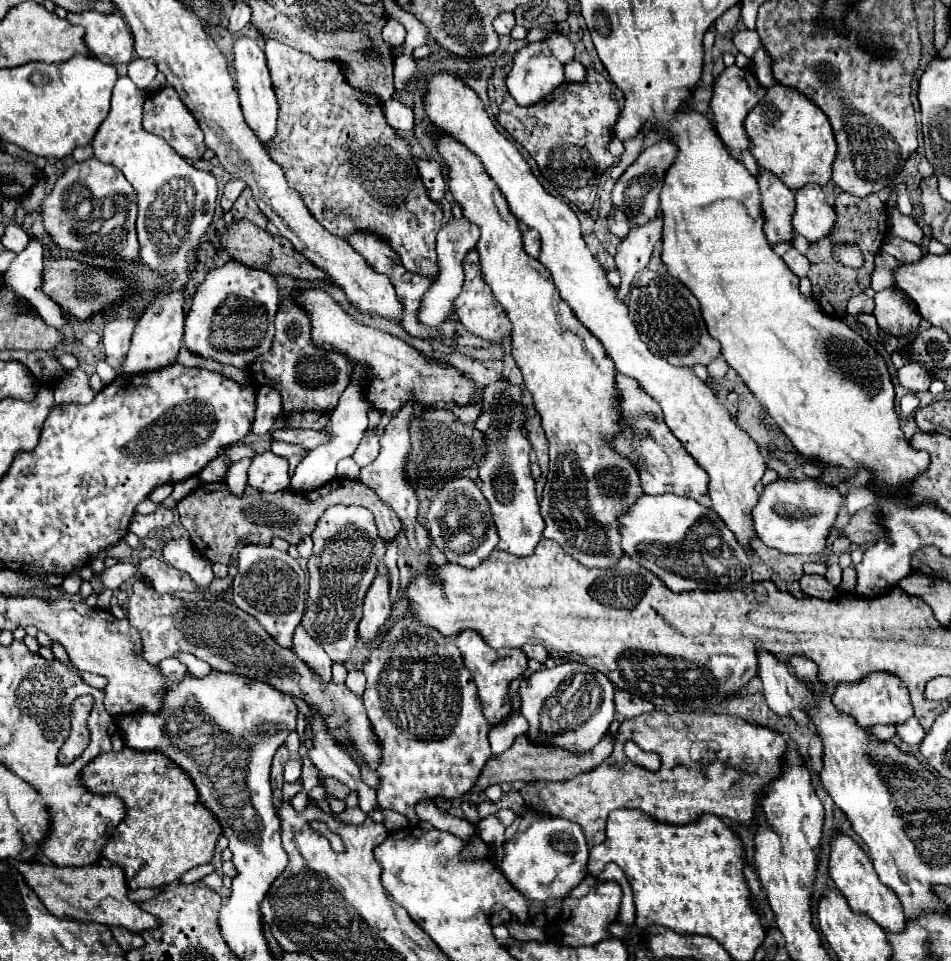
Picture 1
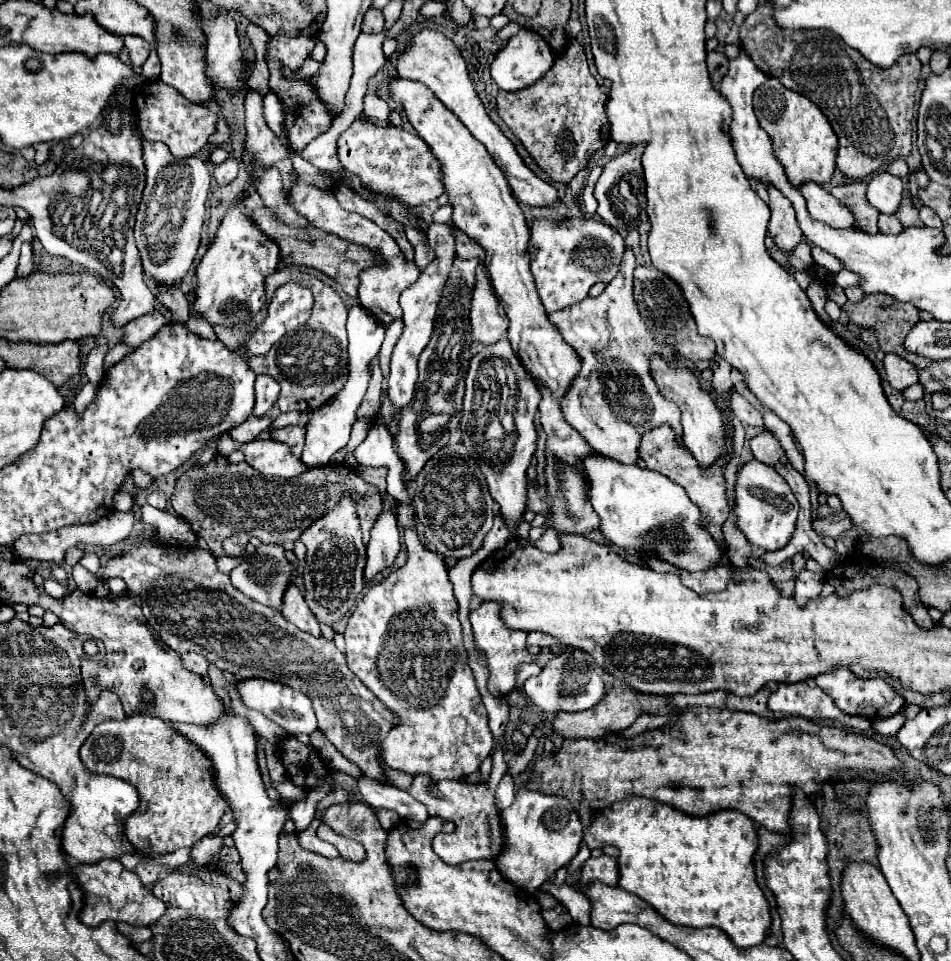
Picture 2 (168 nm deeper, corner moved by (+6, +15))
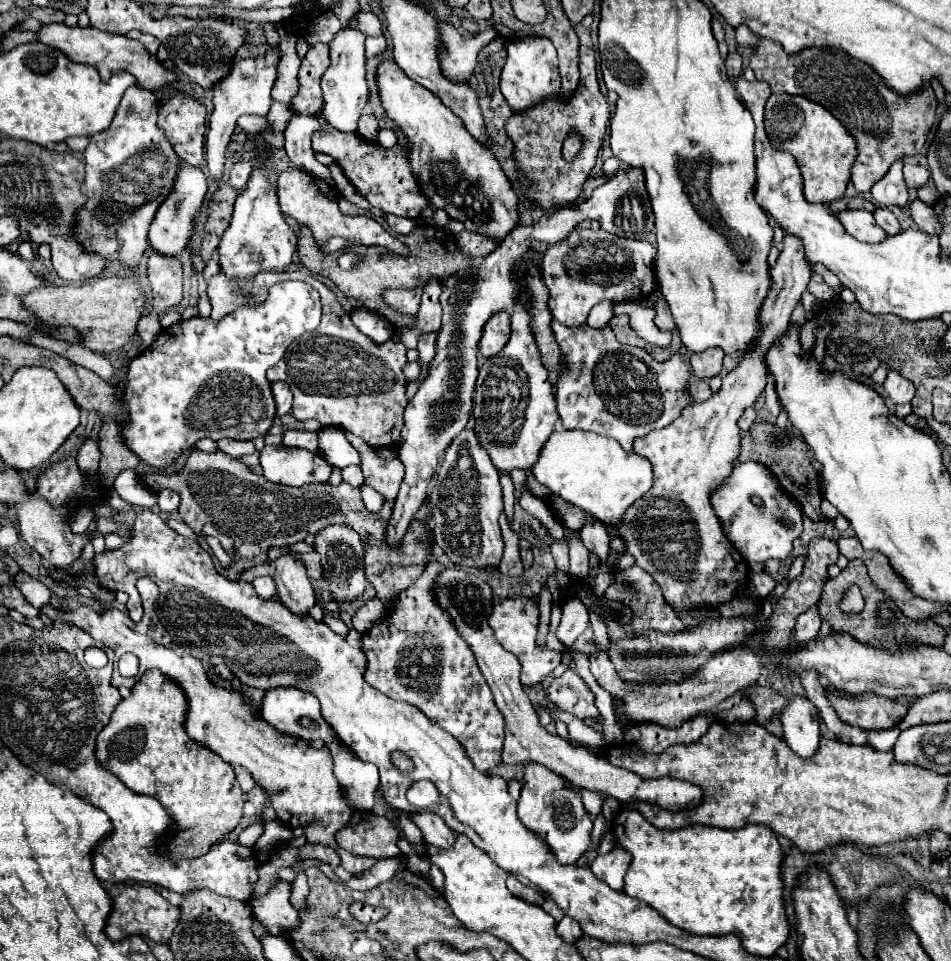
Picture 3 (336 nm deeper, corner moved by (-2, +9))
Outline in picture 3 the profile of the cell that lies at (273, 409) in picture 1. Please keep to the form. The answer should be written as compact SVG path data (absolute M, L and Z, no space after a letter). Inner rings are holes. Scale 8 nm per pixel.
M272 382L272 392L274 392L274 398L276 398L278 418L282 418L292 408L292 392L286 386L286 382Z

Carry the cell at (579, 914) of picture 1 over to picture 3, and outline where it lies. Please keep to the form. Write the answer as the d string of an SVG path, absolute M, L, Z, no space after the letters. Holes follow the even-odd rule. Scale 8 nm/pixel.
M616 846L608 854L596 856L596 860L590 864L590 868L610 888L622 890L622 886L624 886L624 874L626 874L626 870L630 866L630 858L632 856L624 848Z

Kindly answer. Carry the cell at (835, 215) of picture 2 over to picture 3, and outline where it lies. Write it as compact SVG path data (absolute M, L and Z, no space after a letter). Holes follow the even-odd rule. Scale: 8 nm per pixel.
M844 210L840 214L836 214L838 220L844 224L846 232L850 236L854 236L860 242L868 242L868 244L880 244L884 242L884 238L888 238L884 234L884 230L876 224L872 212L864 212L864 210Z

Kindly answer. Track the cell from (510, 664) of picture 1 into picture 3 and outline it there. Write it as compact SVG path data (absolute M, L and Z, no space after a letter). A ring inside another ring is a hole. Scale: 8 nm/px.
M506 598L502 602L498 602L490 614L488 624L492 626L498 642L512 652L514 656L520 658L522 664L522 674L520 680L524 686L532 686L542 682L548 674L552 674L552 670L560 664L562 654L556 650L548 650L548 648L540 648L536 638L538 638L538 604L532 598Z

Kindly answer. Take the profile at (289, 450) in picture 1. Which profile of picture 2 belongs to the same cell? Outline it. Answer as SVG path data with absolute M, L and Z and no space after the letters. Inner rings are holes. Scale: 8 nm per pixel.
M304 426L278 428L278 430L272 430L270 436L272 436L272 440L276 440L276 442L288 444L292 456L300 456L300 454L302 454L302 446L304 446Z

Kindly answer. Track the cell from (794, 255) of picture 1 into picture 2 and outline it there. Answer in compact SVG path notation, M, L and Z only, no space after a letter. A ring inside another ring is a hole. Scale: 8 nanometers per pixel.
M802 240L792 252L780 252L780 248L770 248L772 258L778 260L784 268L794 268L794 270L808 270L812 266L812 256L810 256L810 246L806 240Z

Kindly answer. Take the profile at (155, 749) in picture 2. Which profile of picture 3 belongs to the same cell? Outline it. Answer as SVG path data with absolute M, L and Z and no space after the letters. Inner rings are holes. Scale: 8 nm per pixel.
M148 670L138 678L138 682L132 688L132 694L116 706L110 722L102 728L102 732L96 738L98 762L106 766L110 772L114 772L136 794L158 798L170 814L170 818L174 820L172 832L160 838L160 854L176 860L206 854L218 838L222 838L238 826L244 806L242 790L236 782L234 768L226 764L222 758L216 758L212 750L188 738L184 730L186 712L188 702L184 698L184 690L180 690L180 686L176 686L176 682L172 682L172 678L168 678L160 670Z

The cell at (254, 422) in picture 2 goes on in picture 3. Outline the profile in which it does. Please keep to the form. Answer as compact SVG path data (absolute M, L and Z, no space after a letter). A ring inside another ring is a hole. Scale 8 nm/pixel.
M220 440L216 442L218 450L226 452L228 456L234 456L234 458L242 458L246 454L252 454L254 452L254 442L240 442L240 440Z

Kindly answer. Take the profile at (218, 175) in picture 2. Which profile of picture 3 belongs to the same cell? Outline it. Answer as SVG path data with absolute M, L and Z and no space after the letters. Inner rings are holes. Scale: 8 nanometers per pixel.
M238 160L238 162L234 164L234 168L230 170L230 180L228 180L228 184L230 184L232 188L236 188L236 190L242 190L242 188L246 186L250 174L252 174L252 162L248 162L248 160Z

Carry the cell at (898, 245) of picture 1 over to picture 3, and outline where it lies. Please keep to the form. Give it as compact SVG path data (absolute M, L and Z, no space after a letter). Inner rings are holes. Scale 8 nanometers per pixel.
M878 206L872 214L874 214L874 220L878 222L878 226L884 228L884 232L886 232L888 236L894 236L894 234L900 232L900 224L898 224L896 216L894 216L888 208L880 208L880 206Z

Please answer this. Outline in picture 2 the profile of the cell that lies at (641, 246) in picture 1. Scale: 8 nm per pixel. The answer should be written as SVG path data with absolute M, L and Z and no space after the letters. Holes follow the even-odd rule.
M626 248L618 274L606 286L610 288L608 294L604 290L596 298L588 296L584 302L566 308L564 312L550 314L552 324L558 326L564 340L582 356L582 370L560 404L564 418L586 438L592 448L612 460L620 460L622 464L640 462L640 440L644 432L650 432L652 428L668 424L674 428L676 440L682 442L680 410L658 392L648 366L650 354L664 354L672 358L672 348L654 342L636 310L636 302L632 298L634 268L634 250Z

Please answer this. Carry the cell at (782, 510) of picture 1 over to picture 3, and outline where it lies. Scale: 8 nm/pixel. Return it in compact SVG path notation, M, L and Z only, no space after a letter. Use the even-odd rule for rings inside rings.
M760 462L736 464L724 484L718 486L718 490L712 494L710 502L714 514L718 514L724 526L724 534L746 562L788 558L794 540L802 532L800 504L780 488L776 476L766 466L760 466Z

